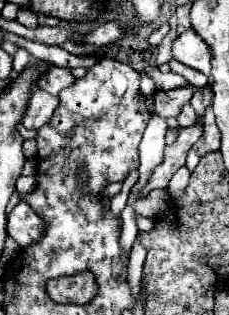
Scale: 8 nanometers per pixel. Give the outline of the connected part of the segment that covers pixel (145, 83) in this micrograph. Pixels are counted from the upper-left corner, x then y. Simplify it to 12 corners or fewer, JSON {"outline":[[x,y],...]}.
{"outline":[[141,76],[140,90],[145,94],[147,109],[153,104],[153,78]]}

